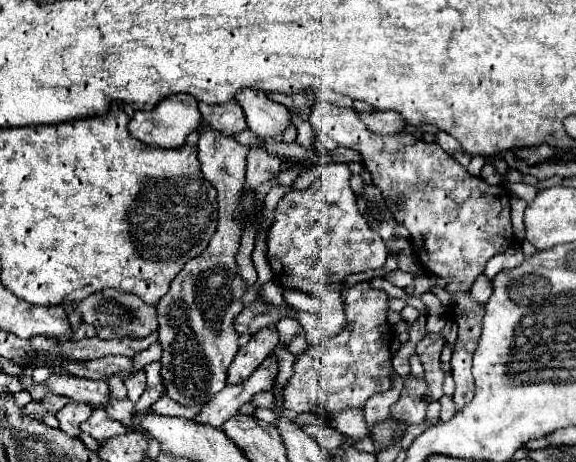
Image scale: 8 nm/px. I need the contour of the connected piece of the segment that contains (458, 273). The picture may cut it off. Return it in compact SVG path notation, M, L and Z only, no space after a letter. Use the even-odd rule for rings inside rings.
M318 101L312 107L310 121L316 135L320 131L320 135L328 135L338 145L352 147L362 155L364 167L372 175L374 185L380 187L392 217L408 229L412 249L418 253L422 267L448 281L446 289L452 293L454 317L458 323L458 339L450 361L452 377L456 381L452 399L456 411L460 411L474 397L474 377L470 369L484 317L484 305L472 299L470 289L476 277L484 273L486 261L498 253L504 253L514 243L510 195L506 187L488 185L484 179L472 177L438 143L418 141L406 131L396 135L376 135L368 131L352 107L336 107ZM424 197L434 199L424 207Z

